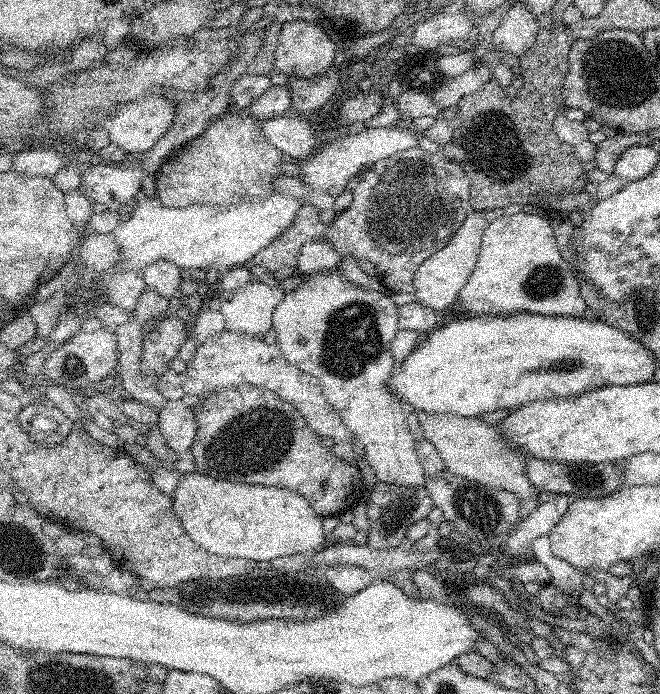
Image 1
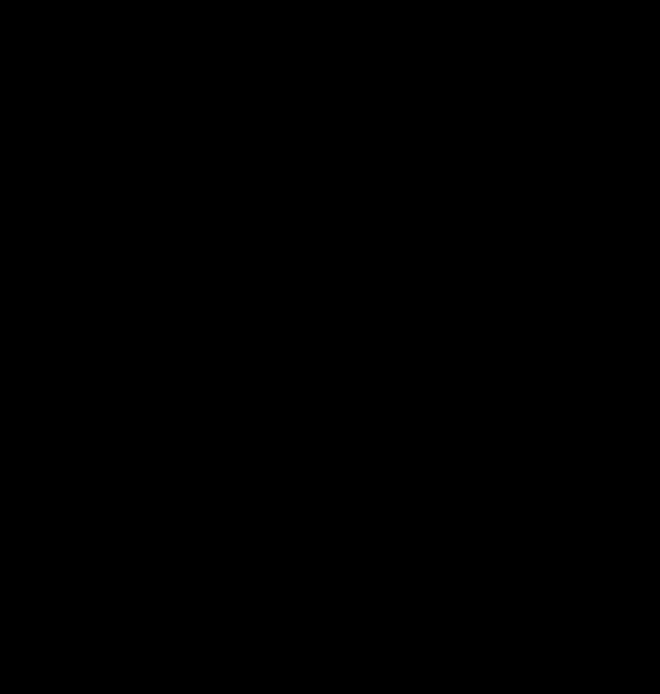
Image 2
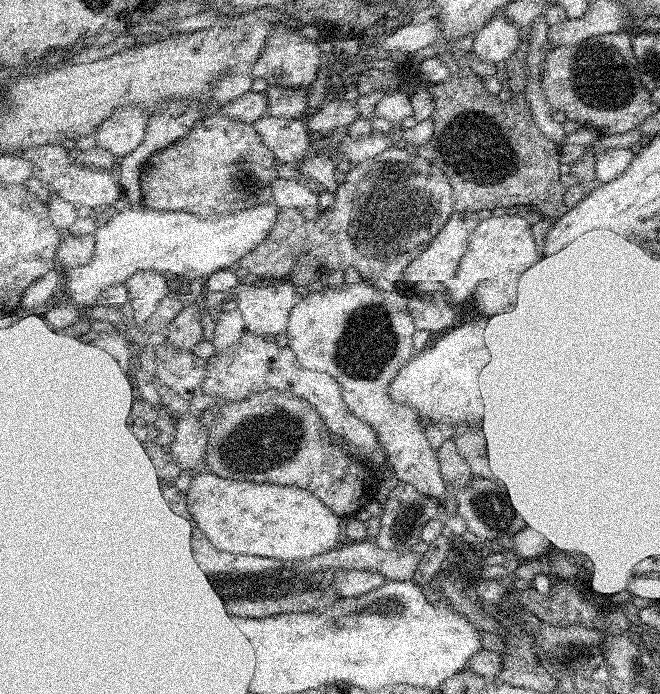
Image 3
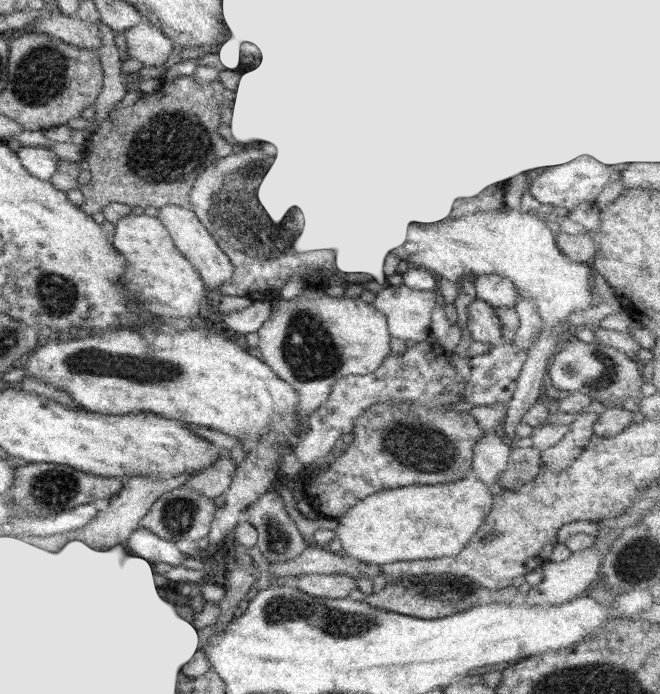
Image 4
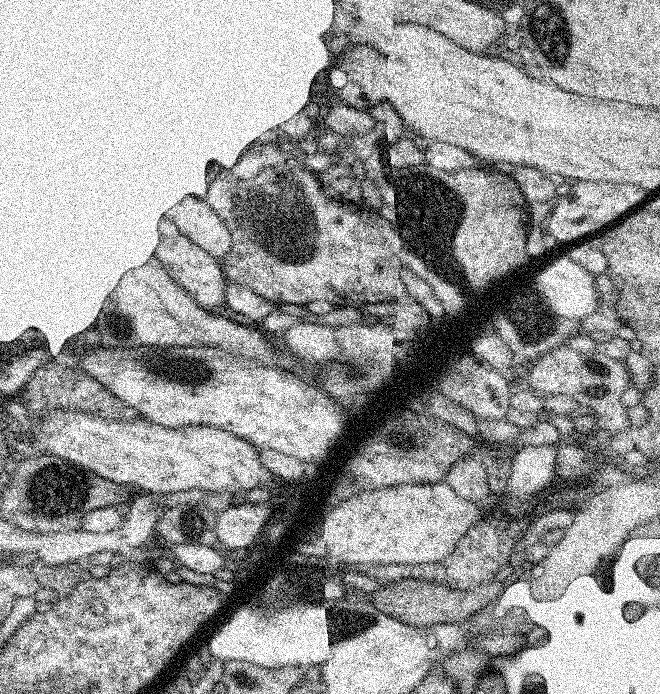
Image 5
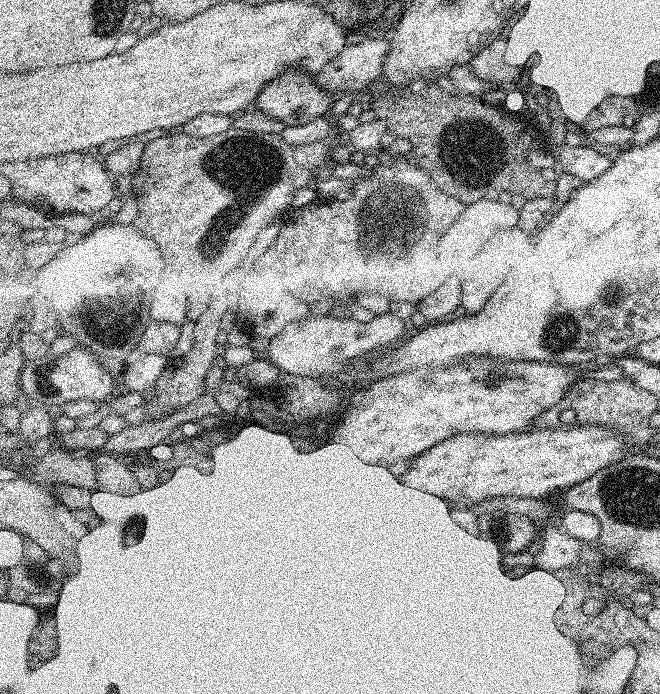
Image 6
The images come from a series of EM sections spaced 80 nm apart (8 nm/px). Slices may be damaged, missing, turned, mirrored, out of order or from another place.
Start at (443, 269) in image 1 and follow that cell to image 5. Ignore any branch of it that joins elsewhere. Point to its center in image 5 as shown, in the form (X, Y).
(198, 225)

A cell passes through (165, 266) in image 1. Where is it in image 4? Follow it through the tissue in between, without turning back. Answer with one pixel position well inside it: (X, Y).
(496, 291)

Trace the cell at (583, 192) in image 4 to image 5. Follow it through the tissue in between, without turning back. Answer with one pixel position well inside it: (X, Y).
(593, 210)

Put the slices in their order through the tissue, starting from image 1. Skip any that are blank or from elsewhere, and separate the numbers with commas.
1, 3, 4, 5, 6

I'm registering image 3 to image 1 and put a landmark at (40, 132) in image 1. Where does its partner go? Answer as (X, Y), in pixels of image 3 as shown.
(24, 134)

